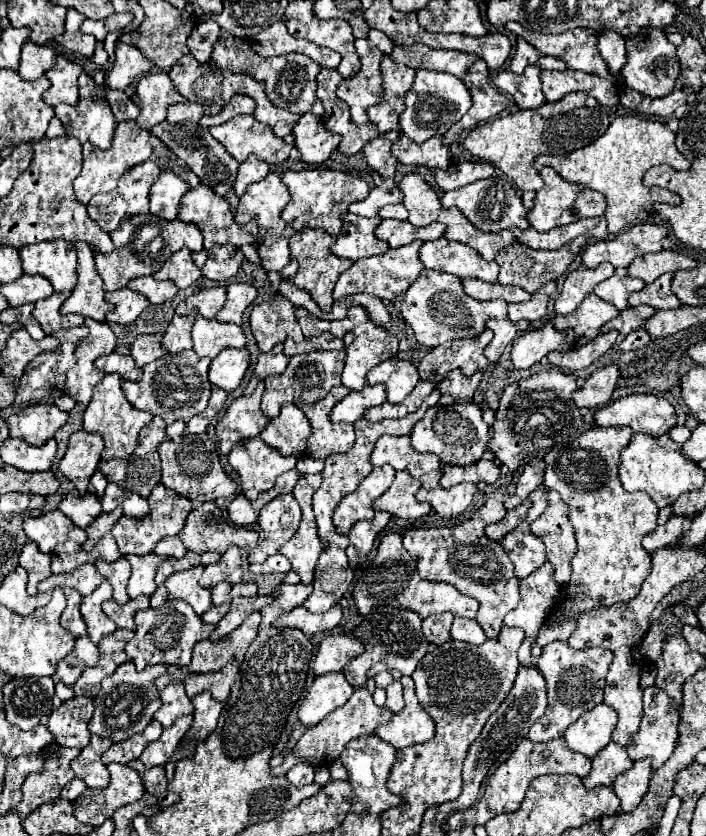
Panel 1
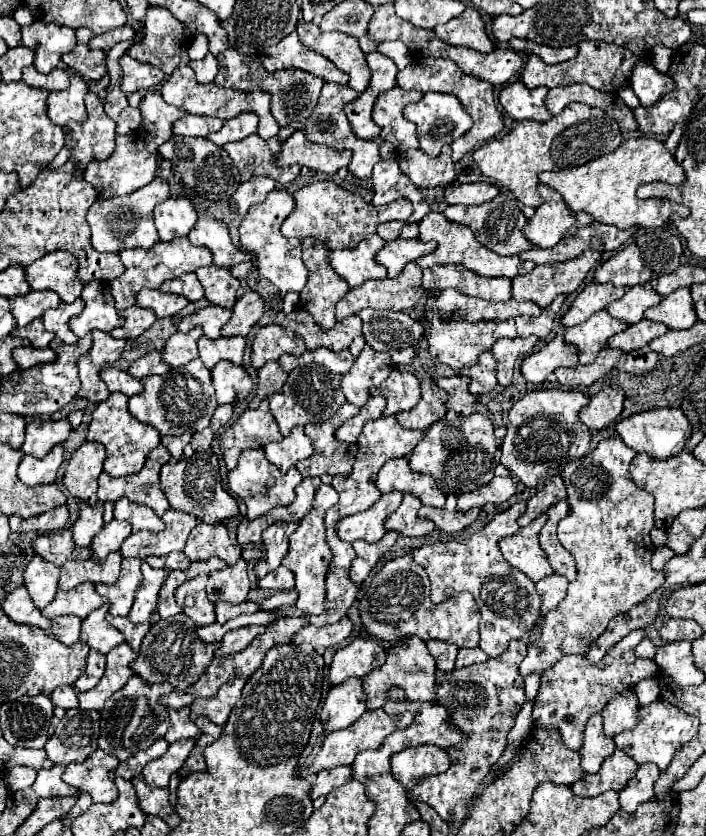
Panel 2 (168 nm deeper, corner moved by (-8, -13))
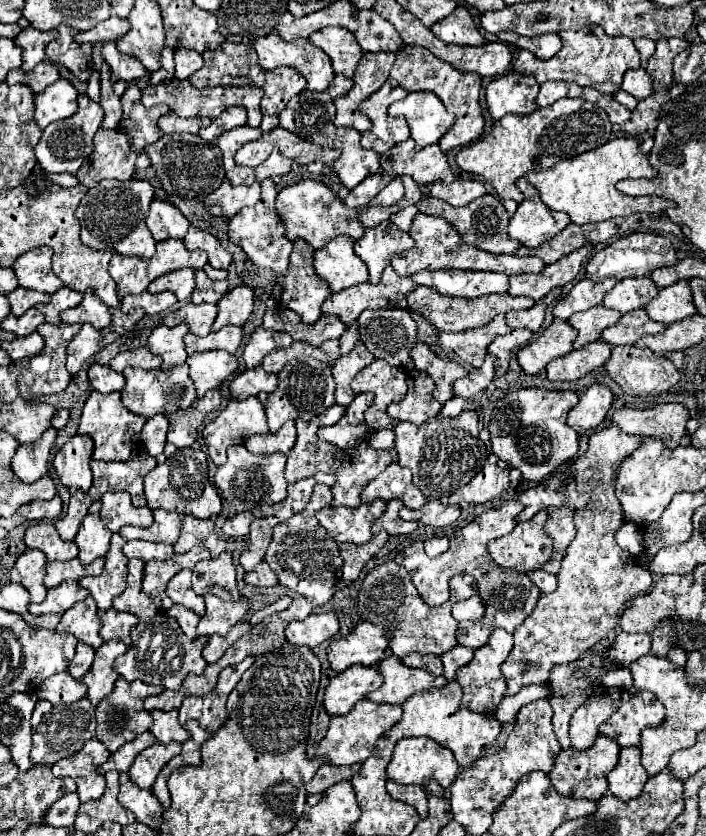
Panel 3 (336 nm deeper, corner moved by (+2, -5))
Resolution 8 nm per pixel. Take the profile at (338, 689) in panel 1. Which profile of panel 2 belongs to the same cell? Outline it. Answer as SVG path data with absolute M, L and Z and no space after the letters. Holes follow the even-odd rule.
M348 679L328 691L322 707L324 733L350 727L366 711L366 695L362 691L362 679Z

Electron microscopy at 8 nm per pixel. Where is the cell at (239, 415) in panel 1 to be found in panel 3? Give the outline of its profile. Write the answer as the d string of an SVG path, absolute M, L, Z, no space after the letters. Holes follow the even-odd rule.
M248 397L244 401L232 399L226 409L202 431L208 455L216 465L226 461L226 447L242 445L256 433L268 433L264 407L256 397Z

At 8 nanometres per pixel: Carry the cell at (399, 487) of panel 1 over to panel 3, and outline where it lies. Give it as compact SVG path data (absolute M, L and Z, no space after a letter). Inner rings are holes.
M398 499L388 501L388 507L382 513L382 517L378 521L374 521L372 533L378 533L380 529L386 529L390 535L406 535L406 533L412 533L418 527L418 523L414 523L414 521L402 521L398 517L398 511L400 509L402 509L402 501L398 501Z

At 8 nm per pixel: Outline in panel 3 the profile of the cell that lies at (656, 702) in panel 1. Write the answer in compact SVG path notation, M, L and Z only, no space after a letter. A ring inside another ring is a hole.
M630 687L630 689L622 691L622 707L606 723L600 725L600 733L614 739L620 747L638 747L642 729L660 725L664 721L664 713L666 713L666 709L664 709L664 705L658 701L658 697L654 693Z

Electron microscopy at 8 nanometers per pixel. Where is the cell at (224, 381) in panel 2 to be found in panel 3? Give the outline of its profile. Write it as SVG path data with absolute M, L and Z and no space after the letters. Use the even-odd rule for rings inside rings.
M222 349L190 355L186 363L190 367L190 379L194 381L198 397L204 397L206 391L216 389L238 367L236 357L230 353L222 353Z

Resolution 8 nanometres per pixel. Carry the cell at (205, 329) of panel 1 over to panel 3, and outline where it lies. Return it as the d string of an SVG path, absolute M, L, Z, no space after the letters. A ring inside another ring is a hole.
M226 325L218 333L210 333L206 337L196 337L188 333L184 337L188 355L194 355L198 351L214 351L214 349L224 349L228 353L236 353L240 343L242 343L242 327Z

